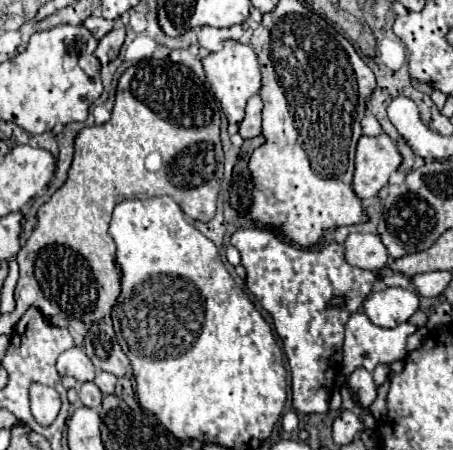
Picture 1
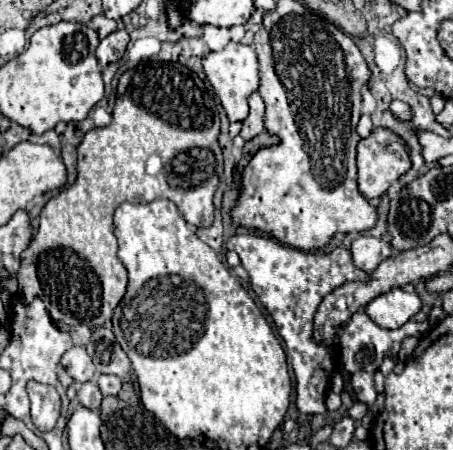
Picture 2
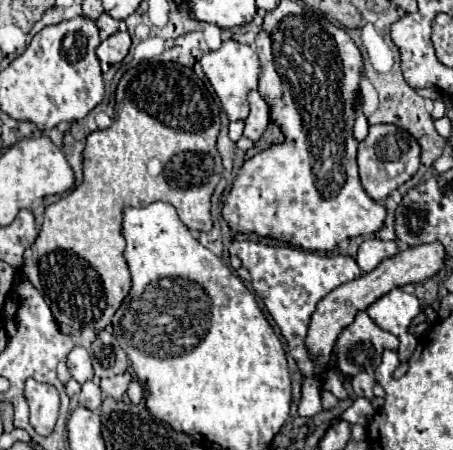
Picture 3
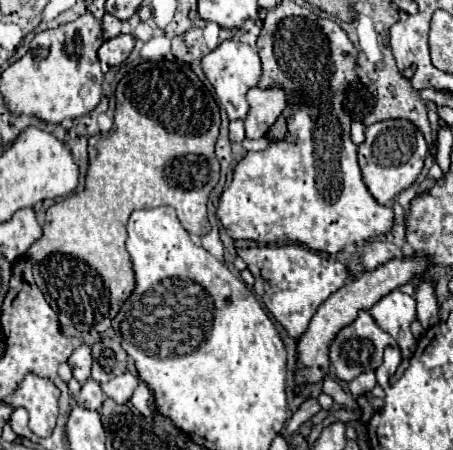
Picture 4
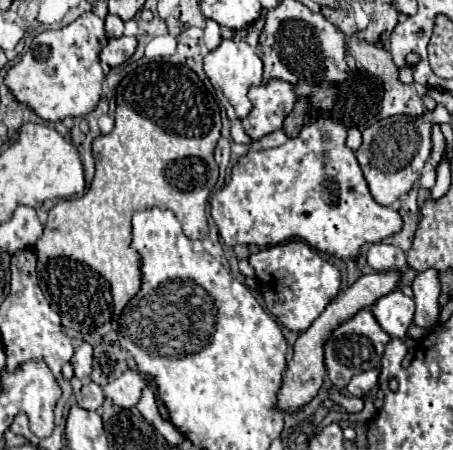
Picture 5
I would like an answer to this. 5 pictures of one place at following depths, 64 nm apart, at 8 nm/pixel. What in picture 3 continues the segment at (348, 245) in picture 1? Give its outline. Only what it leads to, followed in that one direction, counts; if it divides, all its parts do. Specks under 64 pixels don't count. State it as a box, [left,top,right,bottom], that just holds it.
[356,238,400,272]

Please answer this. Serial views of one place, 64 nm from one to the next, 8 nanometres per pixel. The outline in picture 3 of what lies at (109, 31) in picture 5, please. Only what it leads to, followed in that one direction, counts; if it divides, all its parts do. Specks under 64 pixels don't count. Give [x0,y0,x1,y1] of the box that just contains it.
[94,14,120,40]

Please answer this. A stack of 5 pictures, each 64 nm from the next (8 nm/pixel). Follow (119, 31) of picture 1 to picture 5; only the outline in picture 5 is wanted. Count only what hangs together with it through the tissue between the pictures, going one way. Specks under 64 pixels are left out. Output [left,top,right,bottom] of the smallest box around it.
[100,36,136,66]

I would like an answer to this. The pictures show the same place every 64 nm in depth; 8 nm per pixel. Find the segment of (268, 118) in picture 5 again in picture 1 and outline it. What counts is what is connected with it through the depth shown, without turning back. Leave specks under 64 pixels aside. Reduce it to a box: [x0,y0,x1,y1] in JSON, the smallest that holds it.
[238,96,262,140]

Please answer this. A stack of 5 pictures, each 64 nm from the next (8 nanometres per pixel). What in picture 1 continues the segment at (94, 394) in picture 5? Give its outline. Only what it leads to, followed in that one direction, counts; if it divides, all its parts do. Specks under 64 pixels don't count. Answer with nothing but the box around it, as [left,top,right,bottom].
[78,382,102,410]

